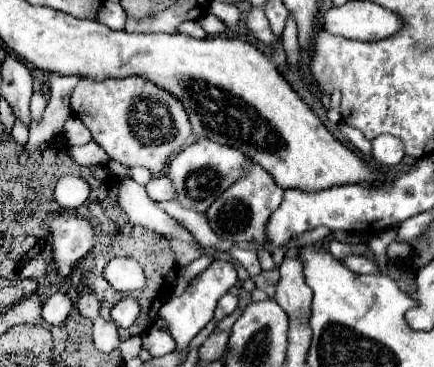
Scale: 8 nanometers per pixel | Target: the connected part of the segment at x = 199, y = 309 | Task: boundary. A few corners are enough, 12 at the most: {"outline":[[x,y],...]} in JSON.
{"outline":[[226,261],[196,275],[186,293],[160,307],[176,351],[212,321],[238,283]]}

